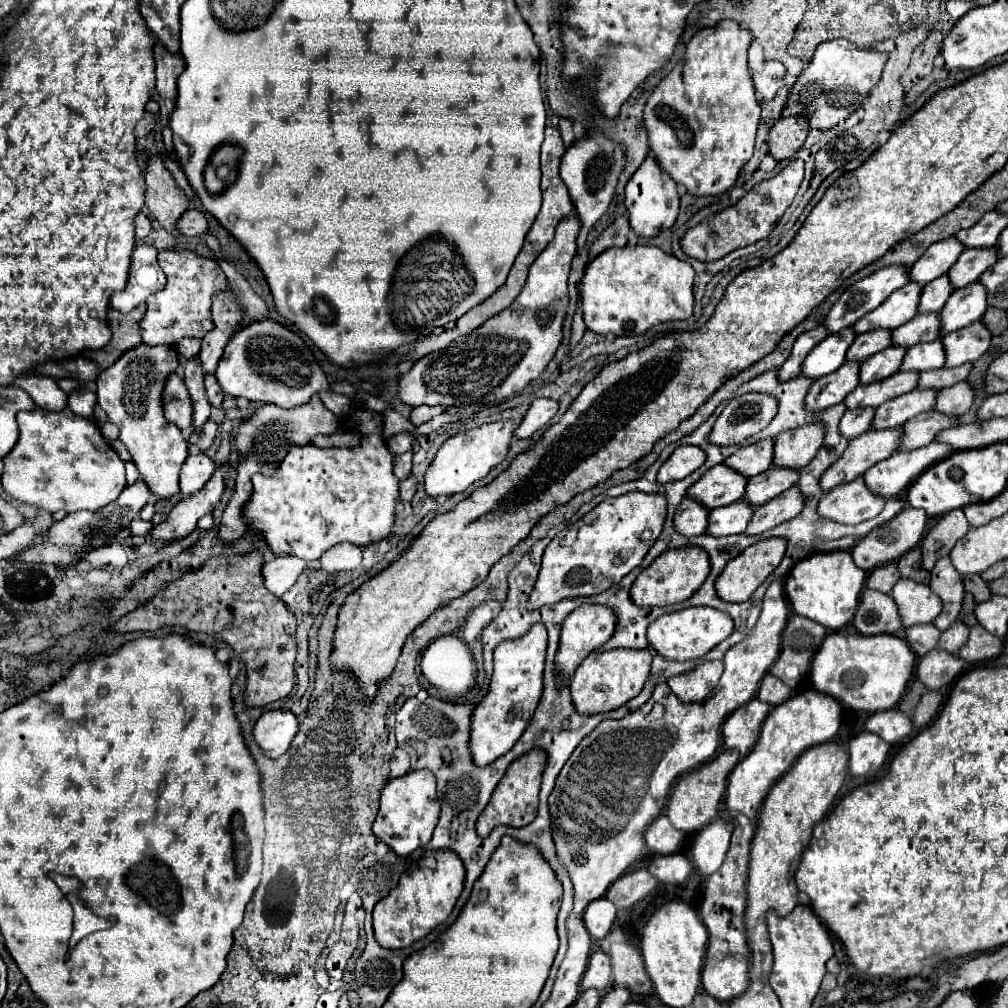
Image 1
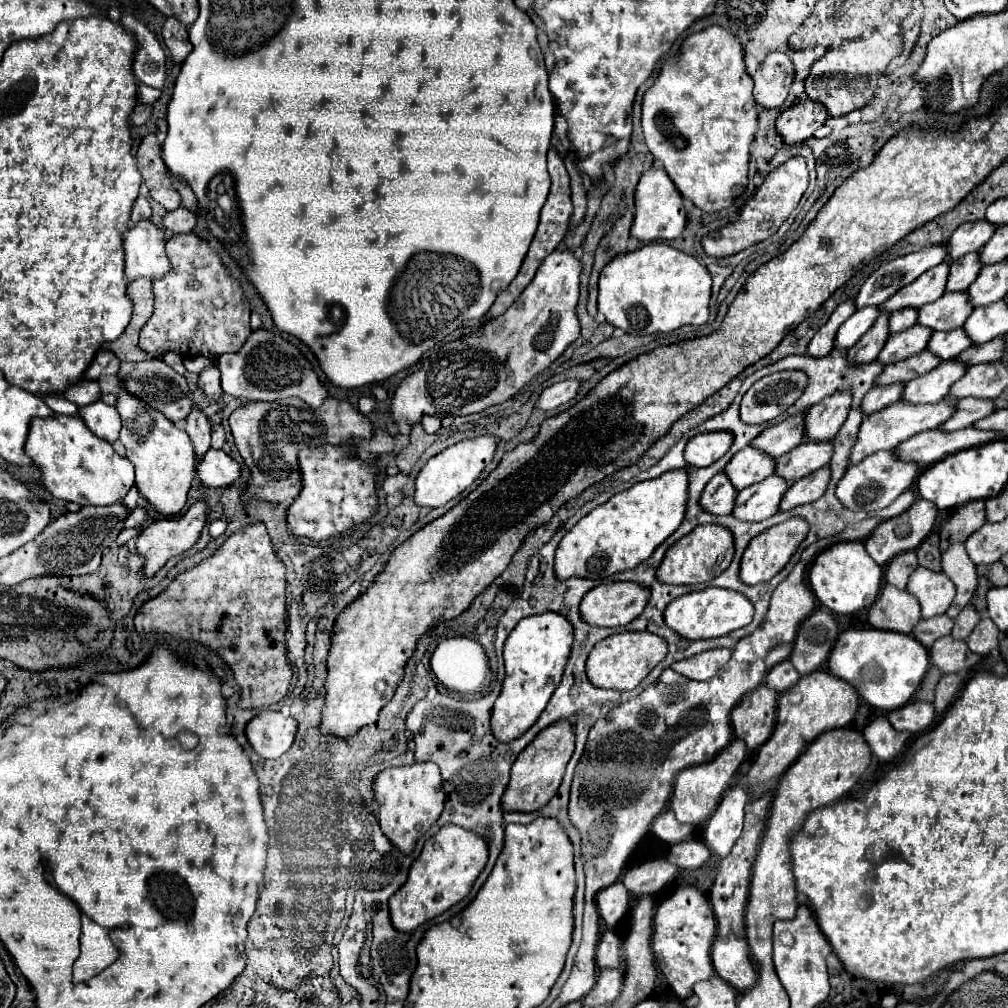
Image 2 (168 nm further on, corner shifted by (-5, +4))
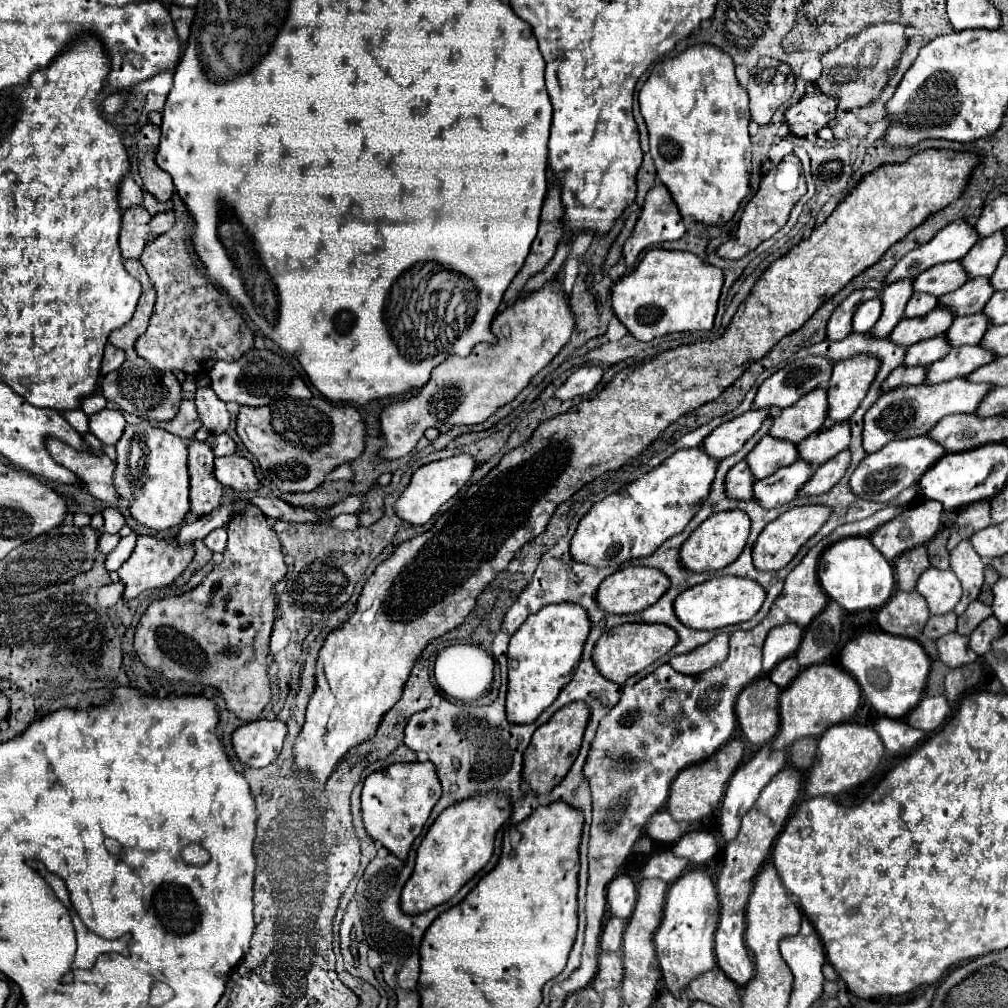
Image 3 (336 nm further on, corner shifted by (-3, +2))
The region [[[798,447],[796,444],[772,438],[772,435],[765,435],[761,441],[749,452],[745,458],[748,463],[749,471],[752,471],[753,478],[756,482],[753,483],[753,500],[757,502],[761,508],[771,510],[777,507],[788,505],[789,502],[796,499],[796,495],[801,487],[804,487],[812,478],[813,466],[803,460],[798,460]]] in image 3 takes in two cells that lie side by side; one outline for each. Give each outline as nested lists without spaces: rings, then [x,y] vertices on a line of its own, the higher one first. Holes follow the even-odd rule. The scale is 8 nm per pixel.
[[[765,435],[745,458],[753,478],[762,480],[798,460],[796,444]]]
[[[796,460],[768,478],[756,480],[753,483],[753,500],[766,510],[788,505],[796,499],[798,490],[812,478],[812,474],[812,465]]]

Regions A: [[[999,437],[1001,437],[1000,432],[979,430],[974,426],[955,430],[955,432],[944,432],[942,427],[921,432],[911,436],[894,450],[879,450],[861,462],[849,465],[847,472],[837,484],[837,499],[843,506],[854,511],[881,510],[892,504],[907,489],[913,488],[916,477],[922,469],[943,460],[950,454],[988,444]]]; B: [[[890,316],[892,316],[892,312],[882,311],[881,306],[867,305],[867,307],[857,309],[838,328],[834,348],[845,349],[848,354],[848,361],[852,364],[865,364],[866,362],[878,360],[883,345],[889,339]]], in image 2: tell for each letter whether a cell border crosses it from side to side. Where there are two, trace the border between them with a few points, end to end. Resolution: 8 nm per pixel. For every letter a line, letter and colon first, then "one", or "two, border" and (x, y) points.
A: two, border (895, 449), (895, 452), (902, 459), (914, 461), (920, 470)
B: two, border (881, 310), (872, 324), (848, 351)

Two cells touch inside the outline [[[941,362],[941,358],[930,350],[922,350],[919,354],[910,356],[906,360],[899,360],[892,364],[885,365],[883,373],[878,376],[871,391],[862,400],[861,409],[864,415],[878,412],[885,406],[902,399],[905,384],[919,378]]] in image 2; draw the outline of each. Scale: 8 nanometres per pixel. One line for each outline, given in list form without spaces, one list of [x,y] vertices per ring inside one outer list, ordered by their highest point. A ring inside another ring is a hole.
[[[922,350],[919,354],[910,356],[906,360],[899,360],[892,364],[885,365],[883,373],[878,376],[875,381],[877,386],[885,386],[887,384],[904,383],[919,378],[927,372],[932,372],[933,368],[941,362],[941,358],[936,356],[930,350]]]
[[[904,383],[887,384],[885,386],[874,385],[862,400],[861,409],[863,414],[868,415],[872,412],[878,412],[885,406],[902,399],[904,388]]]

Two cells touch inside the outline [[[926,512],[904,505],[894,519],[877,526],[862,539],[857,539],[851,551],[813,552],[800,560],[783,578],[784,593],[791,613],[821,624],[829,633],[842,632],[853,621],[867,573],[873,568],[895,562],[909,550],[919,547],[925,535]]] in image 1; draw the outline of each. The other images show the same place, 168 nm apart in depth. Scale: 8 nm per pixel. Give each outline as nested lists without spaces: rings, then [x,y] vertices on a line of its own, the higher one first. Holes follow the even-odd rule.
[[[904,505],[901,512],[894,519],[877,526],[864,538],[857,539],[856,545],[850,551],[852,561],[862,571],[869,573],[873,568],[899,560],[909,550],[919,547],[923,535],[925,535],[924,527],[926,523],[926,512],[919,508]]]
[[[850,551],[813,552],[800,560],[783,578],[784,593],[791,613],[821,624],[829,633],[842,632],[853,621],[861,592],[865,589],[866,571],[852,561]]]

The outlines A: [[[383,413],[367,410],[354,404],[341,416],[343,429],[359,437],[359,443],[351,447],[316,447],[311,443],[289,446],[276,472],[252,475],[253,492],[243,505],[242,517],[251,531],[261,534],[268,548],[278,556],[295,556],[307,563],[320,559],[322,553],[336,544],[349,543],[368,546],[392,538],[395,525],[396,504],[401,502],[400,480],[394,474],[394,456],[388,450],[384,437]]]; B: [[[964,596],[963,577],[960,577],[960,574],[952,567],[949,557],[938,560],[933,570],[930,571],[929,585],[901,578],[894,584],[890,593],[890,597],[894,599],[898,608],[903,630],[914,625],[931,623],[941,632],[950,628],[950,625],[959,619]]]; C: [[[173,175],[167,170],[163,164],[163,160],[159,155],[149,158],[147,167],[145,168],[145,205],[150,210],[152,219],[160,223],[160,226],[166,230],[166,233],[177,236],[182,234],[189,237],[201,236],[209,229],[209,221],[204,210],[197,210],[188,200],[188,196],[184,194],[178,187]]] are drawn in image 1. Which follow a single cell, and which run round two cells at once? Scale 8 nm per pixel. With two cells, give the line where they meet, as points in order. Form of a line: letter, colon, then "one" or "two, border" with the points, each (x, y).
A: one
B: two, border (929, 585), (928, 587), (939, 598), (942, 607), (931, 622)
C: two, border (191, 206), (177, 220), (176, 224), (180, 233)

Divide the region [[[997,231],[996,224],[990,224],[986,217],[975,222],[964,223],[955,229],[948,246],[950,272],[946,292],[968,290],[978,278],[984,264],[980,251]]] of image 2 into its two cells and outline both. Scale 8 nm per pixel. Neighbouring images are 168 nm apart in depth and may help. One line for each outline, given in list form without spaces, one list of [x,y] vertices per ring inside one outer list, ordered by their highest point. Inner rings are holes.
[[[986,217],[975,222],[961,224],[955,229],[950,239],[946,240],[950,257],[948,263],[967,253],[981,251],[995,231],[997,231],[996,224],[990,224]]]
[[[980,251],[970,252],[950,262],[950,272],[946,292],[968,290],[972,282],[978,278],[984,264],[980,259]]]

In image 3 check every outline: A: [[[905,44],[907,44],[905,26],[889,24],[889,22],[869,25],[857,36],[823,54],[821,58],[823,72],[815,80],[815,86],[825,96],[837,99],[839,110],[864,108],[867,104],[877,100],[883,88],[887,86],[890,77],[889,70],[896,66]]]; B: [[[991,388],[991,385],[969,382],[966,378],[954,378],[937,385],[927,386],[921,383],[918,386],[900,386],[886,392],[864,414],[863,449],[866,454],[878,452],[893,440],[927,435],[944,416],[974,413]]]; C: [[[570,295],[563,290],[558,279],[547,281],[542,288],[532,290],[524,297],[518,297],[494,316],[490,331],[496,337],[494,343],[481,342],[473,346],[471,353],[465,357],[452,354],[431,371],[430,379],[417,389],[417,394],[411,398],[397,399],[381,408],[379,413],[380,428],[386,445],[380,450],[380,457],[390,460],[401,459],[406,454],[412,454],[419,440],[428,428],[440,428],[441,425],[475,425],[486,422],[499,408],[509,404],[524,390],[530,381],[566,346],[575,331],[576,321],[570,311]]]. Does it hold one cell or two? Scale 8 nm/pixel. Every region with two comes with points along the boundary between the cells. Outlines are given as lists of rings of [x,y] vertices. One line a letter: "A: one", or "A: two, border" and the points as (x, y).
A: one
B: one
C: one

